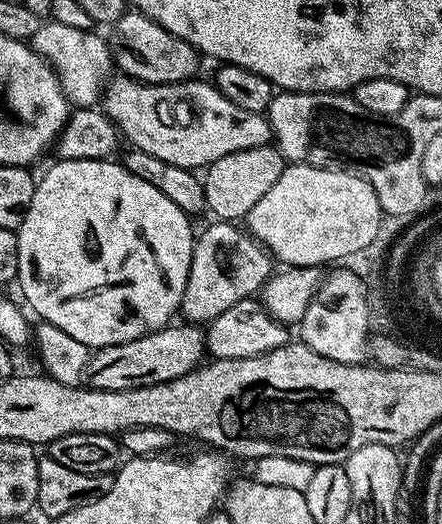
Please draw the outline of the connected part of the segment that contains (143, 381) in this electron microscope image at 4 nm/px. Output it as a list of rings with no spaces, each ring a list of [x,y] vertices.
[[[196,324],[176,325],[163,326],[161,330],[138,336],[138,340],[99,347],[88,359],[87,385],[94,390],[146,388],[173,382],[197,369],[206,358],[204,330]]]

